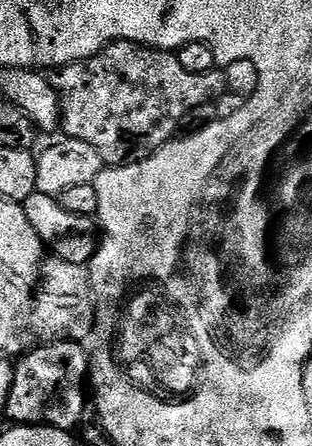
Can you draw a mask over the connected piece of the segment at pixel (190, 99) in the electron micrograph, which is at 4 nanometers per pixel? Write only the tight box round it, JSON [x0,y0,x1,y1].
[49,39,227,167]

